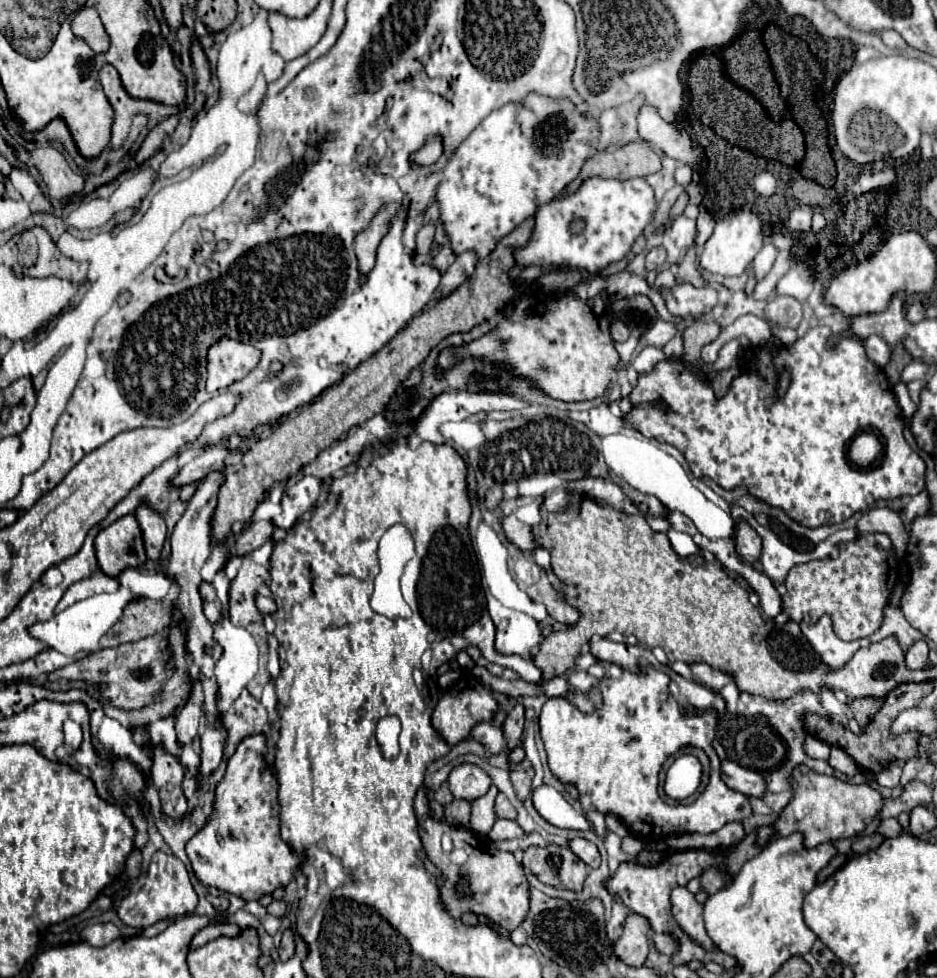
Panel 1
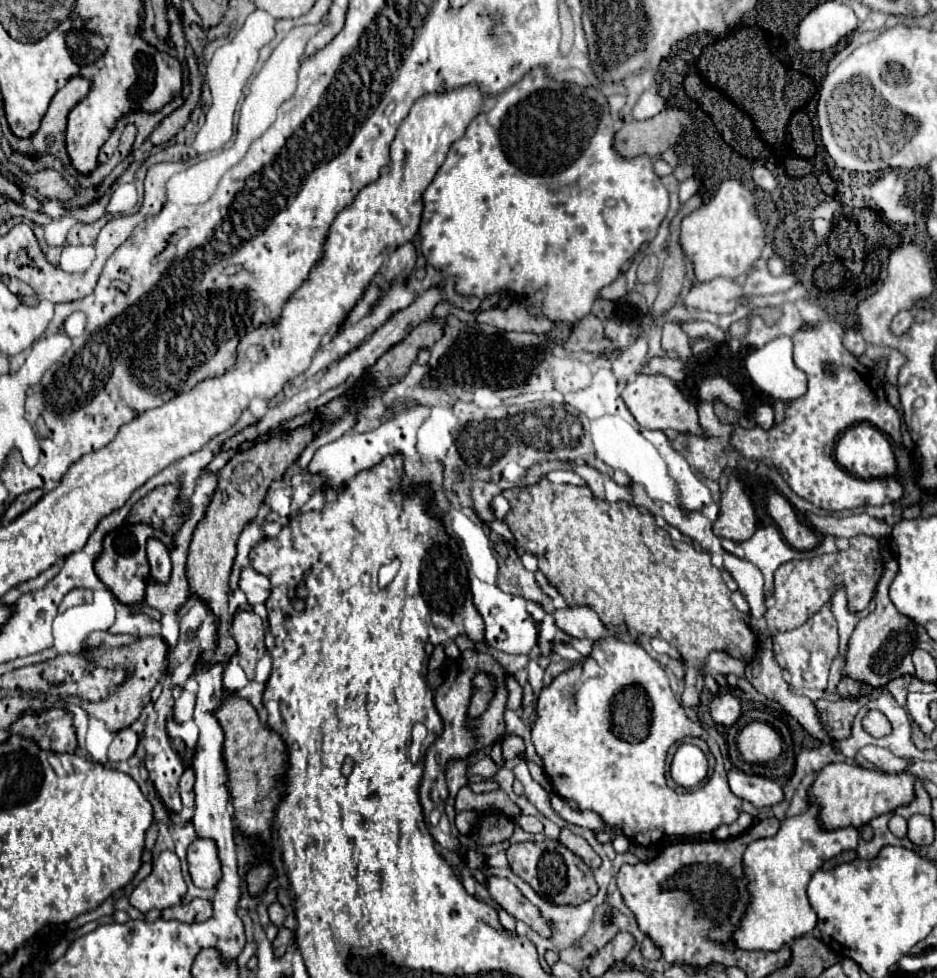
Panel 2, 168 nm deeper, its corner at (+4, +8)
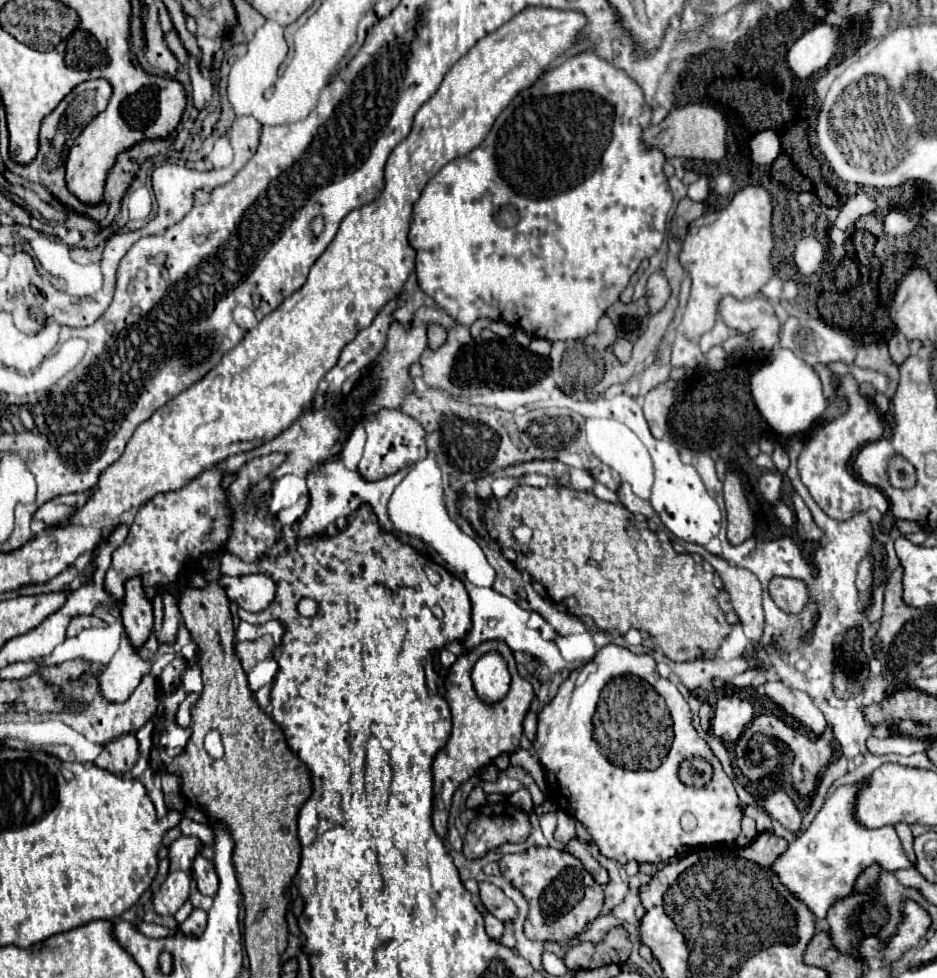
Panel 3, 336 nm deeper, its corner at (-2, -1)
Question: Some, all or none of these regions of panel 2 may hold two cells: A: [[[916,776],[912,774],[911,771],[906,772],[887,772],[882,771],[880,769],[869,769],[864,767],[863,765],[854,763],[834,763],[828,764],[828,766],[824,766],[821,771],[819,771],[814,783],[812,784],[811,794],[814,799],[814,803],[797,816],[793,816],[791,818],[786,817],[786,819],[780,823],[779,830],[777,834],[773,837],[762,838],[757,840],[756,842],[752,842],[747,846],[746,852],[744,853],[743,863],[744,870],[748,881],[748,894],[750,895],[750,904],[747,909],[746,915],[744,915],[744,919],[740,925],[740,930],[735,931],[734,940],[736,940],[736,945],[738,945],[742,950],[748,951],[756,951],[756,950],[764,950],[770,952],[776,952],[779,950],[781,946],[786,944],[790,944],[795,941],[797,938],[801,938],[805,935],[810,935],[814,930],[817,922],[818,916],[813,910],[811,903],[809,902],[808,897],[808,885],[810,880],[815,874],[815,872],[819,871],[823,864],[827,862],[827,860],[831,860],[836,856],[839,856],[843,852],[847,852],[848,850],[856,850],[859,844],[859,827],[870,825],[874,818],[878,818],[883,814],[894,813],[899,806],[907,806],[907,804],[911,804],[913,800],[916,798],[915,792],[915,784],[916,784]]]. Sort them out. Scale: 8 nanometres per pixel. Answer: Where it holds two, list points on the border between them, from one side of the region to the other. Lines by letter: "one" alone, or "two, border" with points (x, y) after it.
A: two, border (813, 804), (819, 809), (819, 822), (824, 828), (835, 829), (849, 825), (857, 828)

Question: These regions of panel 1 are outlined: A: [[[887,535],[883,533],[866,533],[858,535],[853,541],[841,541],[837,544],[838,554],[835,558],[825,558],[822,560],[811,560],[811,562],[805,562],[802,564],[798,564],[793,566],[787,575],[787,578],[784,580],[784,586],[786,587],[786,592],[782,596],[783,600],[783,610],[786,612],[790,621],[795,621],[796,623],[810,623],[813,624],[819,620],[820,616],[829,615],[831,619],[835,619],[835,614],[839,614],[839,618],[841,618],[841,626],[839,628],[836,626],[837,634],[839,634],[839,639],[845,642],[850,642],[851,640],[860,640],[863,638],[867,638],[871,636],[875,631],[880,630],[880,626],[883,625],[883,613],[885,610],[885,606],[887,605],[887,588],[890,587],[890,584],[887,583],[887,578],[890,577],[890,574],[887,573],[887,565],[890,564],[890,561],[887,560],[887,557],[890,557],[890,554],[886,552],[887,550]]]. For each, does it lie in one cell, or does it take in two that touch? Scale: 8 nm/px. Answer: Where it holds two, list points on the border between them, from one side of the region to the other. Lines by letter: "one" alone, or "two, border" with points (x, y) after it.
A: one

